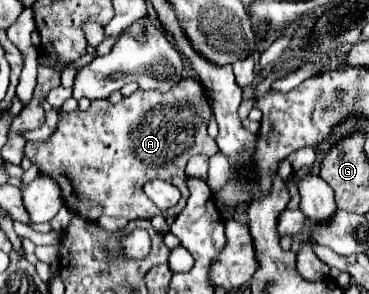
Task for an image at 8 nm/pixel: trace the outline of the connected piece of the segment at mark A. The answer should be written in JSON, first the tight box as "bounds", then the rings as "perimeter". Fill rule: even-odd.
{"bounds":[24,78,218,224],"perimeter":[[[186,78],[166,94],[158,90],[152,92],[136,90],[134,94],[122,98],[122,102],[118,102],[116,106],[110,104],[108,100],[94,100],[86,112],[74,110],[70,114],[60,114],[54,134],[44,142],[26,142],[24,154],[34,166],[38,166],[40,174],[50,176],[60,186],[64,206],[92,224],[98,224],[100,216],[124,216],[129,221],[151,220],[158,214],[176,216],[180,214],[180,210],[186,206],[188,200],[188,186],[184,174],[186,162],[190,160],[190,156],[196,154],[214,156],[218,152],[216,142],[206,132],[208,118],[210,118],[210,108],[202,94],[202,86],[194,78]],[[154,178],[168,180],[182,192],[182,200],[168,212],[158,210],[142,190],[144,180],[154,180]]]}

